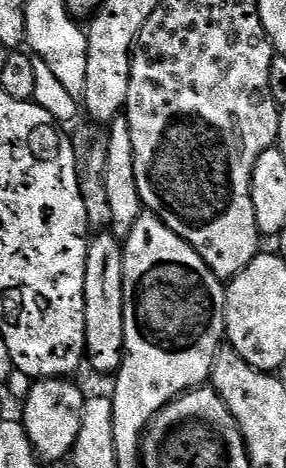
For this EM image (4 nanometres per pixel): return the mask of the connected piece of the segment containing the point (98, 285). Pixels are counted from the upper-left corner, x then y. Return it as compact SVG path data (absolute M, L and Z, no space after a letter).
M99 232L90 239L85 264L85 362L99 374L114 375L123 362L125 312L123 311L123 242L114 233Z

